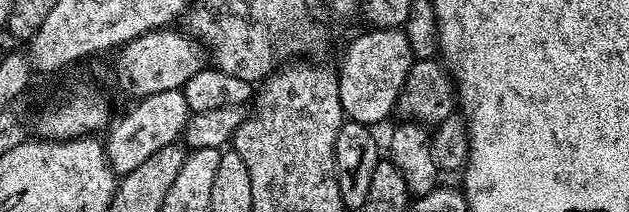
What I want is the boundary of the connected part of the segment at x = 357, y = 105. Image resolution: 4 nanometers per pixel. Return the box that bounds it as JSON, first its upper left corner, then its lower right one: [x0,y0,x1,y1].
[336,28,414,128]

